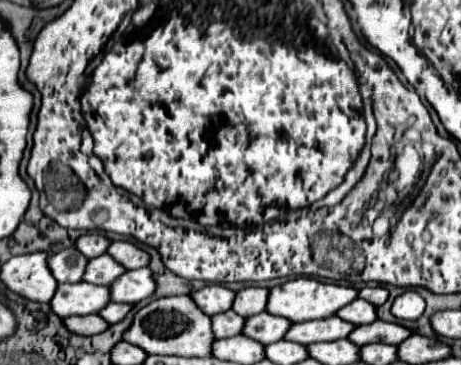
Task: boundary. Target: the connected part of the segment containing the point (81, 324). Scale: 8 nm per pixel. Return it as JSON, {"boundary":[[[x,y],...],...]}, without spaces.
{"boundary":[[[97,315],[67,317],[67,319],[63,319],[63,325],[67,327],[67,331],[77,333],[77,335],[97,335],[97,333],[105,331],[105,327],[107,327],[107,323]]]}

